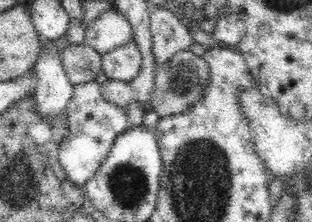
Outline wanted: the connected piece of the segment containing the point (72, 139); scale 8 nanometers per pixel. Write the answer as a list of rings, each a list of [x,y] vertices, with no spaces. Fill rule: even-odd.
[[[96,80],[74,86],[66,107],[69,135],[59,145],[58,158],[67,177],[77,186],[85,186],[108,156],[115,139],[128,127],[128,108],[108,102]]]

